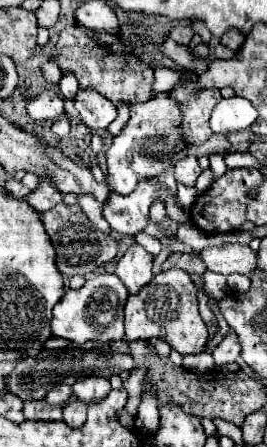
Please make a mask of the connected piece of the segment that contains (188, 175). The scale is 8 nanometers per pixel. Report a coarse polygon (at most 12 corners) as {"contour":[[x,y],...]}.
{"contour":[[197,157],[175,161],[175,181],[195,187],[201,167]]}

